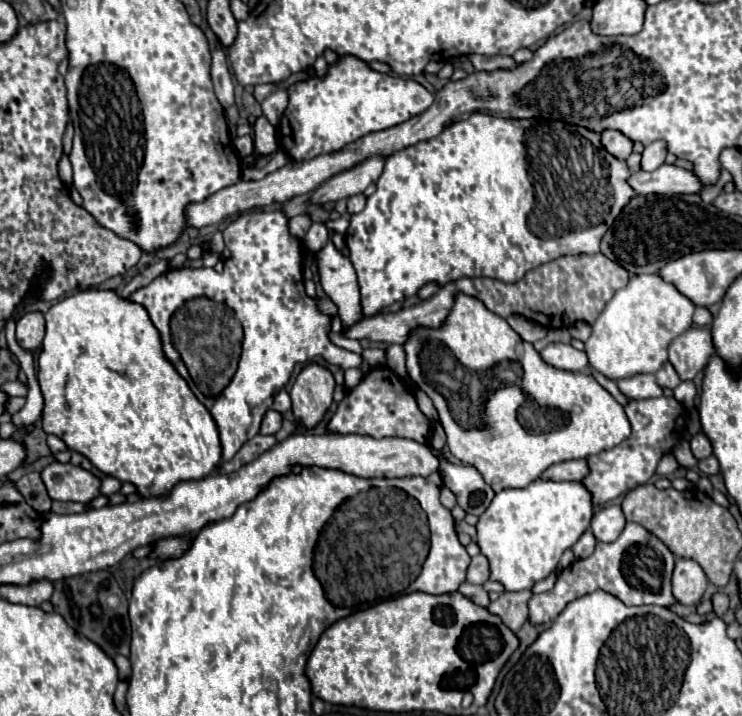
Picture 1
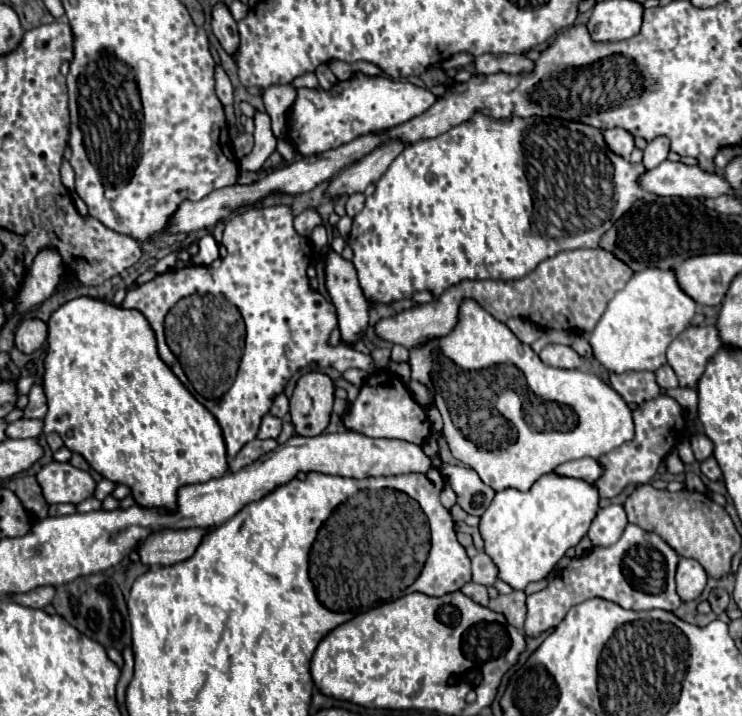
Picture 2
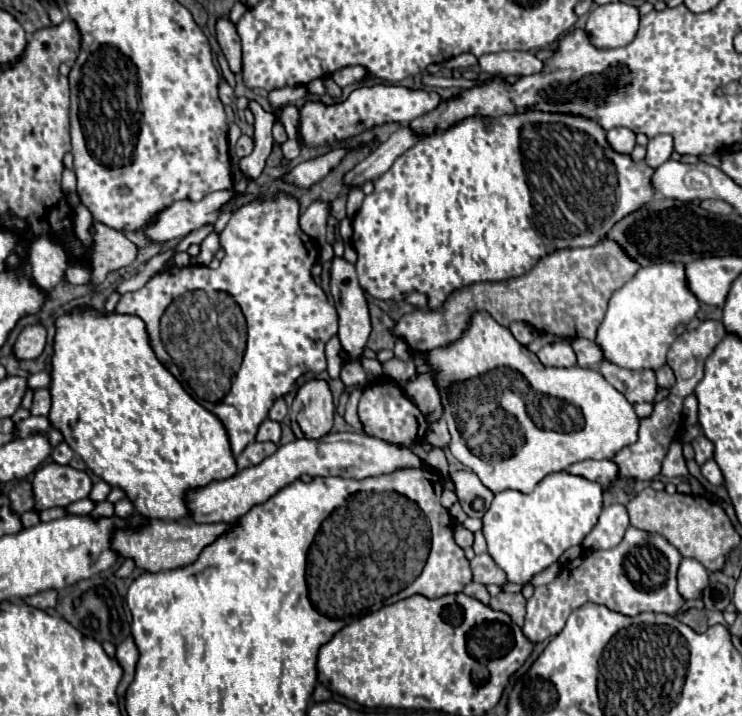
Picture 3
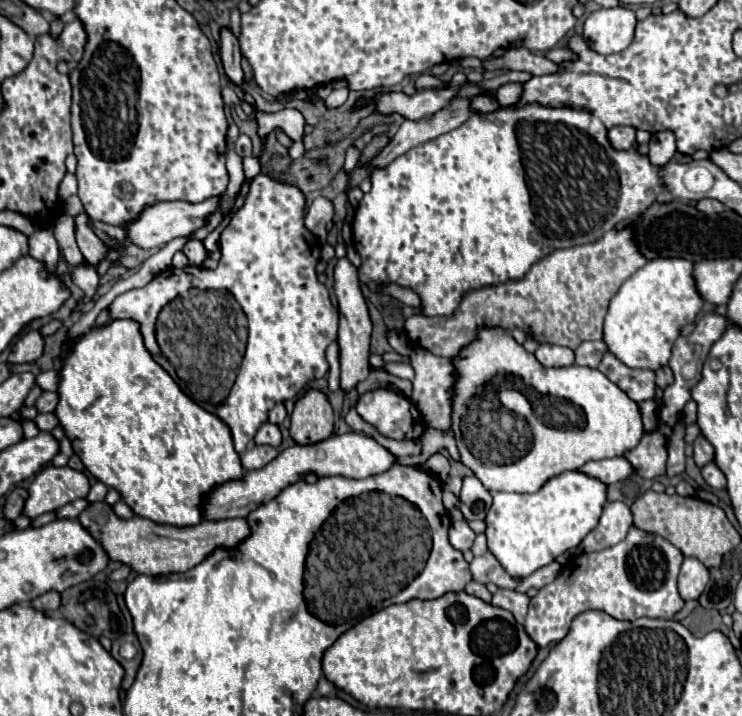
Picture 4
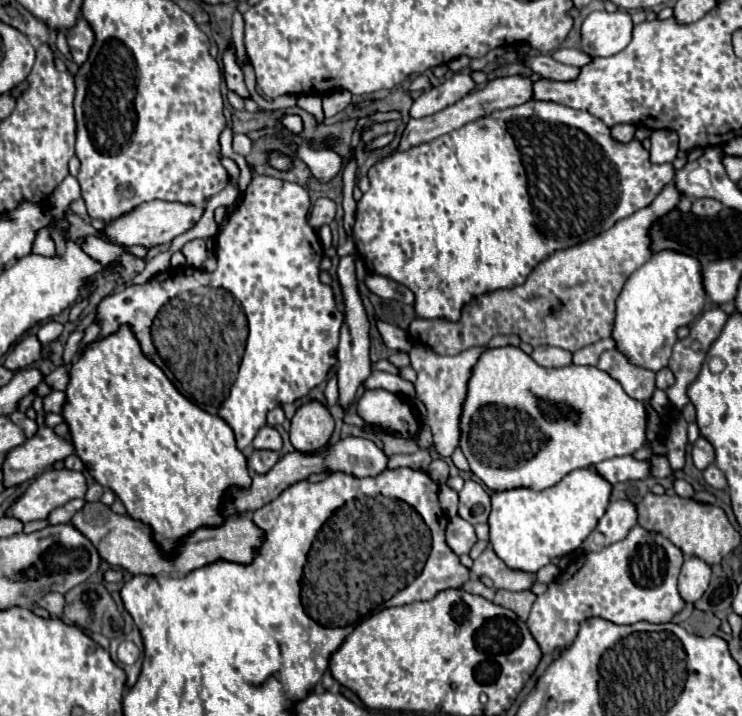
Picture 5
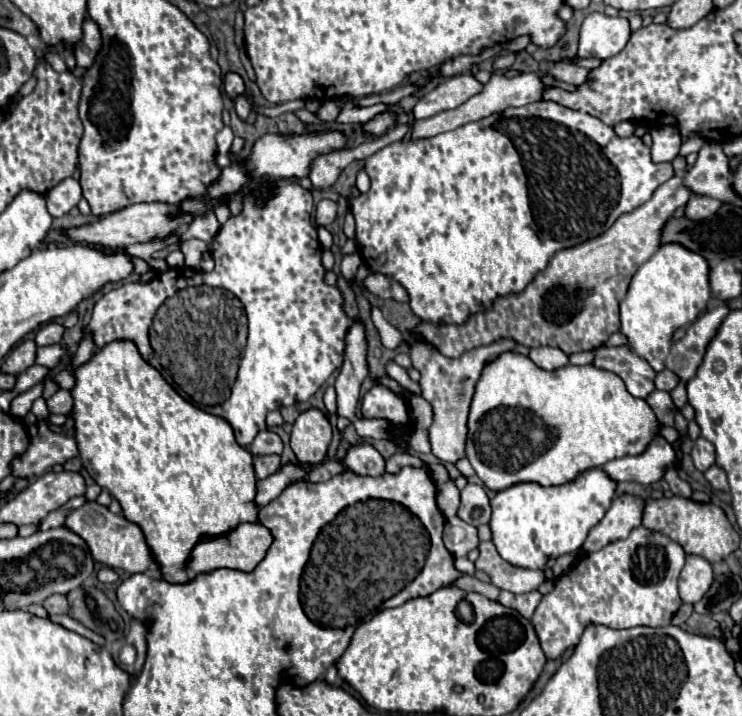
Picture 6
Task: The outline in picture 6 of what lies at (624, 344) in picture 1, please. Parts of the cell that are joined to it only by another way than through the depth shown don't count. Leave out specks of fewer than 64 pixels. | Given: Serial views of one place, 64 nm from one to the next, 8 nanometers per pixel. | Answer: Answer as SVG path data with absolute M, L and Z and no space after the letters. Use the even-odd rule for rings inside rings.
M660 246L632 276L628 292L620 302L620 332L626 336L630 350L660 372L664 370L674 330L694 322L704 312L708 298L708 262L682 246Z

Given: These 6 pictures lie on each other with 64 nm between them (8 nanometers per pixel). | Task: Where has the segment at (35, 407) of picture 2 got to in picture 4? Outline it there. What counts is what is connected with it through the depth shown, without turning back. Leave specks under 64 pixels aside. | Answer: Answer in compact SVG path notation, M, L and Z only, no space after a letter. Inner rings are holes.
M42 392L40 398L36 400L36 410L42 412L54 412L56 408L56 394L54 392Z

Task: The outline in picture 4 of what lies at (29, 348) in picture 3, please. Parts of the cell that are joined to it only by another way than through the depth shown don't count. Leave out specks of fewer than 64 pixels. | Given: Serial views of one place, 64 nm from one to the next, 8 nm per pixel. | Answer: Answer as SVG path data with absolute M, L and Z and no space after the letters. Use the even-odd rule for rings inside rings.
M28 330L24 332L18 342L14 344L8 362L10 364L22 364L22 362L34 362L42 356L42 348L44 348L44 338L40 334L40 330Z

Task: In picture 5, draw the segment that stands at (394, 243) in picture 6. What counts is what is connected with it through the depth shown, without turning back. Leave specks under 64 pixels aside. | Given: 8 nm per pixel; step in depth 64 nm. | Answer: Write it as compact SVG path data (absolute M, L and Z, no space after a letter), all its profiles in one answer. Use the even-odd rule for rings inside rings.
M530 100L526 104L495 111L488 116L472 120L464 124L462 128L444 134L432 142L414 146L406 152L394 152L384 156L378 164L374 164L368 170L370 178L370 190L360 198L356 208L356 224L354 224L354 244L362 260L366 262L368 270L386 278L392 278L394 282L410 288L416 296L416 314L420 318L448 318L456 322L460 318L460 306L472 298L472 294L484 294L484 290L498 290L504 286L516 286L526 280L526 276L532 272L532 268L548 258L548 254L576 246L580 242L586 242L608 228L612 228L618 220L628 218L640 208L646 208L652 204L652 200L660 194L660 190L672 182L674 168L672 164L652 164L648 152L642 148L638 140L632 140L628 144L620 144L610 136L610 128L596 116L584 112L584 110L572 110L568 106L548 106L548 102Z

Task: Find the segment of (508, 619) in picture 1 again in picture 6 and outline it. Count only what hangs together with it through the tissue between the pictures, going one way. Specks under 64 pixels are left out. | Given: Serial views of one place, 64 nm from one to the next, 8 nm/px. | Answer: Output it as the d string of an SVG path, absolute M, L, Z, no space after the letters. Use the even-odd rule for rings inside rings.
M538 590L534 592L526 592L526 594L512 594L512 592L500 592L498 596L498 602L506 608L512 608L512 610L518 610L524 618L532 618L538 602L540 602L542 594Z

